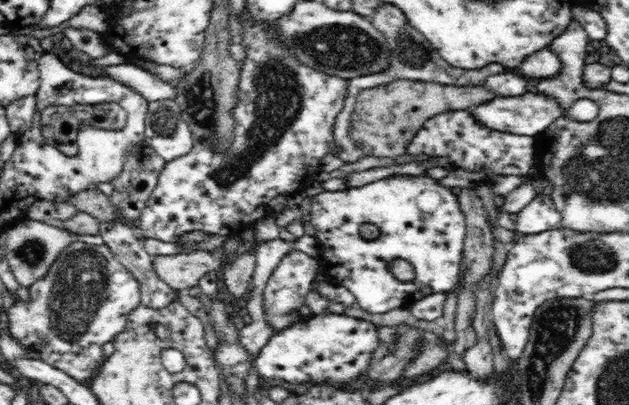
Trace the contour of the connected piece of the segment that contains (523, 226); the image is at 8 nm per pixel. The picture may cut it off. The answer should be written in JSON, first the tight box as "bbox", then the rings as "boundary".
{"bbox":[516,193,562,234],"boundary":[[[537,193],[518,214],[516,230],[536,234],[557,228],[562,221],[560,211],[555,207],[551,195]]]}

